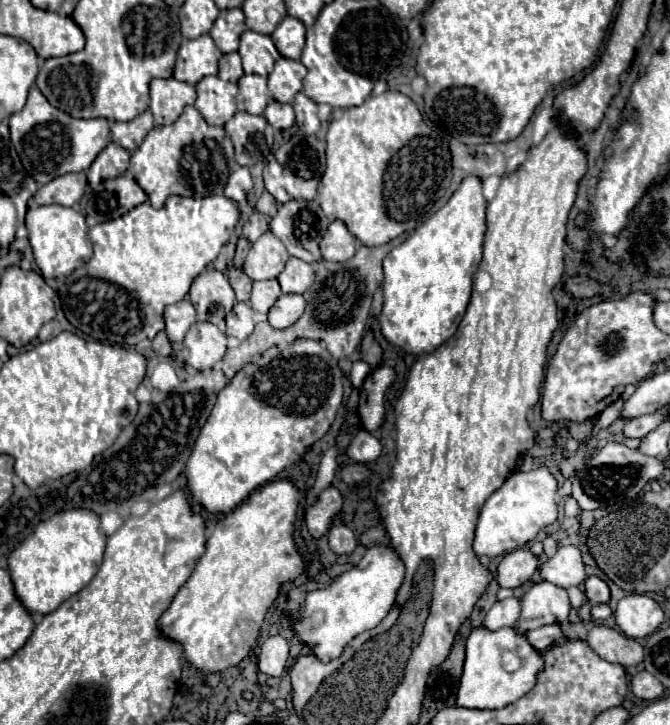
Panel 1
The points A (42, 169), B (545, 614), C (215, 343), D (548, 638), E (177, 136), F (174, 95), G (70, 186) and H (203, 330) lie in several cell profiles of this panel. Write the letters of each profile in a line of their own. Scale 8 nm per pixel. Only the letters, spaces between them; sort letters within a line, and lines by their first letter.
A
B
C H
D
E
F
G

